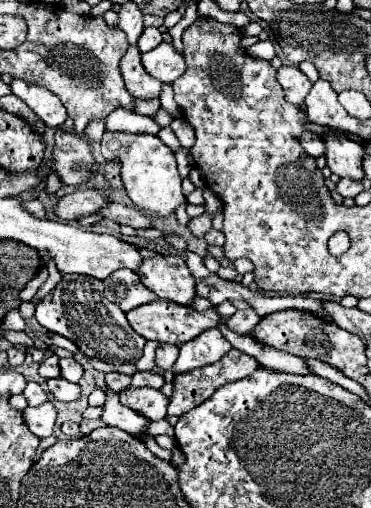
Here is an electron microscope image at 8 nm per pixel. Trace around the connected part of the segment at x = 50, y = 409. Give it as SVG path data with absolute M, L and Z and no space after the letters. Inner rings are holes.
M46 402L40 408L26 408L24 422L32 434L36 434L38 438L46 438L52 434L56 422L56 408L52 406L52 402Z

